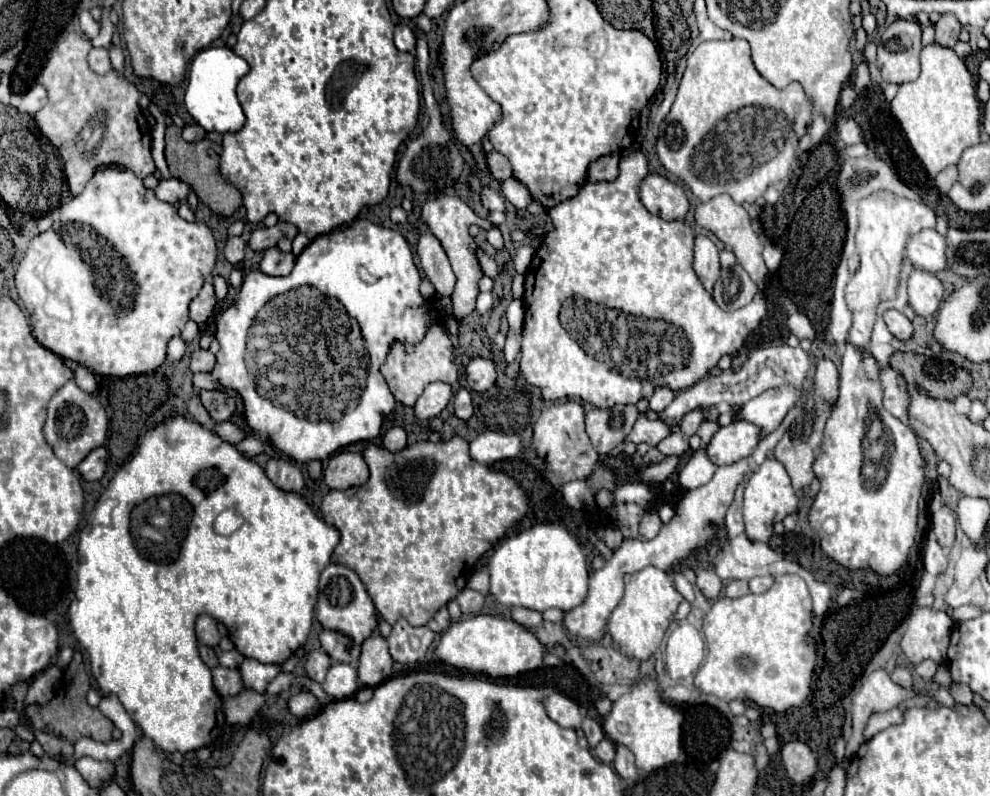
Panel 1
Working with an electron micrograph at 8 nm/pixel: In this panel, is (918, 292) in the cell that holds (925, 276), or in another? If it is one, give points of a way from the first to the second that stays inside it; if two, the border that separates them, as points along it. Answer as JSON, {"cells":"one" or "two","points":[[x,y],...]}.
{"cells":"one","points":[[917,284]]}

